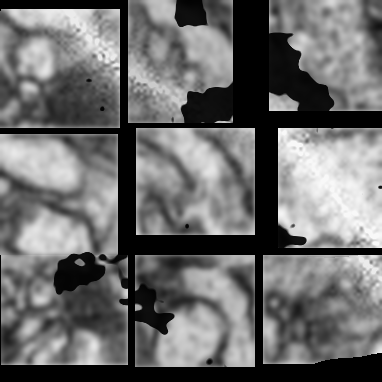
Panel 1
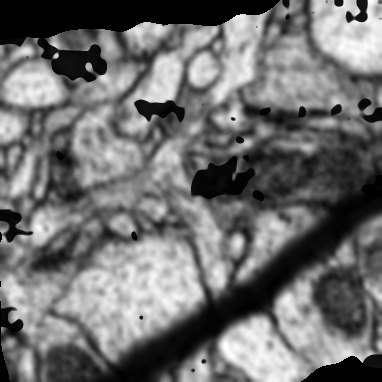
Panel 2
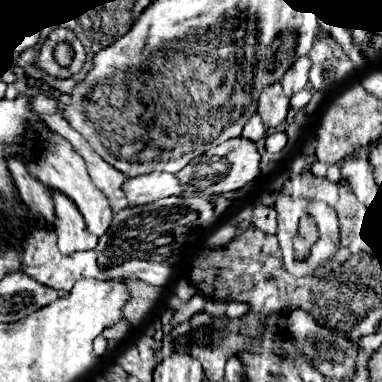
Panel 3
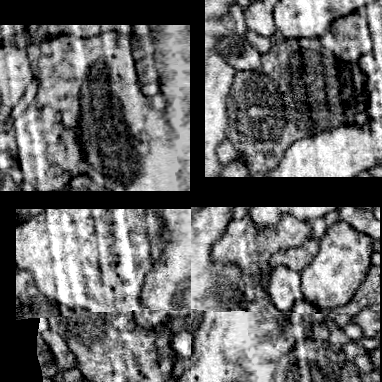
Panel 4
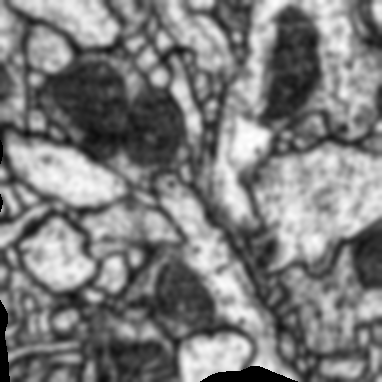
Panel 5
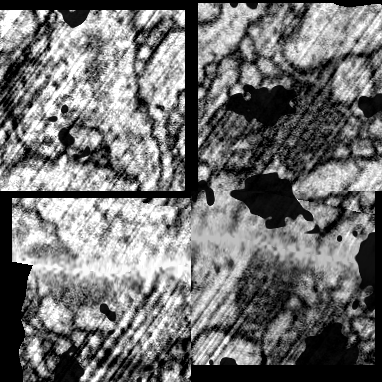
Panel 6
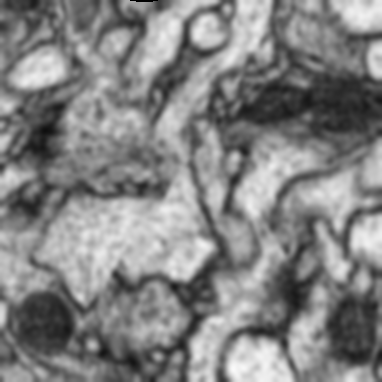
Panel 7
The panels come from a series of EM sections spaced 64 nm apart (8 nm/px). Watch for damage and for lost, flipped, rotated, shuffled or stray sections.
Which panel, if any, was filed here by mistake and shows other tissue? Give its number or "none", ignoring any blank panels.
3

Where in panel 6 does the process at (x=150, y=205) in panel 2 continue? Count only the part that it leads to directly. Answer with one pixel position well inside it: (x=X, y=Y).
(x=85, y=139)

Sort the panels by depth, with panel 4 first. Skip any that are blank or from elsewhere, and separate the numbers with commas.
4, 5, 6, 1, 7, 2

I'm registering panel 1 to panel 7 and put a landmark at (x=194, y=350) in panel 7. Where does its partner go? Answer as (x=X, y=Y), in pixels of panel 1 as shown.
(x=242, y=308)

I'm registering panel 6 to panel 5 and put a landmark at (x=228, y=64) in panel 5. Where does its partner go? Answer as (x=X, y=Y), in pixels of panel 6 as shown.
(x=153, y=79)

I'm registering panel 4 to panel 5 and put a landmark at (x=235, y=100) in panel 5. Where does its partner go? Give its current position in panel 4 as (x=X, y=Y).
(x=159, y=152)

